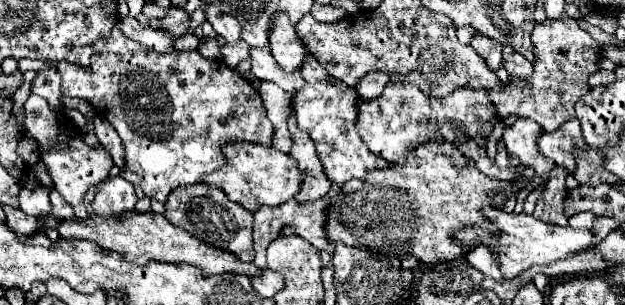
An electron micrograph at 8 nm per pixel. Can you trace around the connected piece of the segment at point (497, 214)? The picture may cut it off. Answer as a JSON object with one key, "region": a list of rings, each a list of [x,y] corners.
{"region":[[[483,209],[485,217],[497,225],[497,229],[501,231],[499,237],[493,237],[491,233],[487,233],[485,229],[463,229],[461,233],[455,233],[455,239],[463,245],[491,245],[499,251],[499,259],[501,259],[501,273],[503,277],[509,281],[513,277],[517,277],[519,273],[531,269],[533,265],[551,265],[555,261],[561,261],[569,255],[587,251],[593,245],[593,231],[589,229],[573,229],[573,227],[559,227],[559,225],[551,225],[551,223],[543,223],[539,219],[535,219],[533,215],[525,215],[525,213],[507,213],[503,209]]]}

